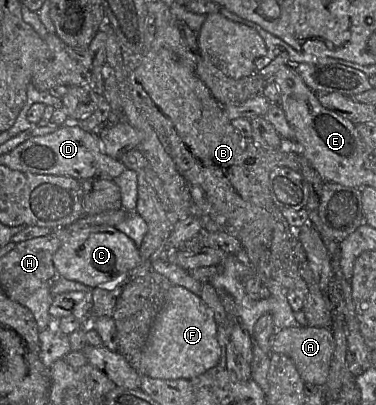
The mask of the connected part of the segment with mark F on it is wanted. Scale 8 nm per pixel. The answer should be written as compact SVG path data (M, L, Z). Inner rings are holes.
M172 285L139 354L139 374L154 379L191 380L217 366L220 352L213 311L199 295L182 286Z

